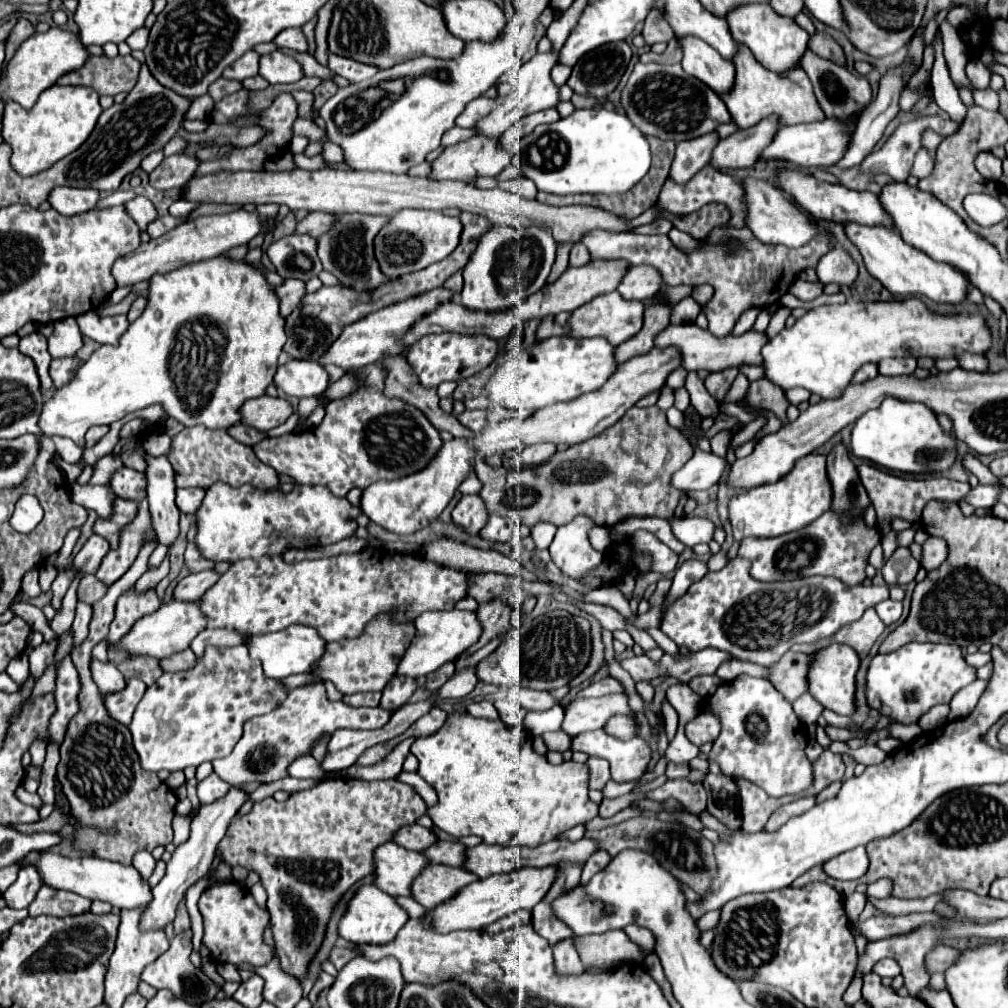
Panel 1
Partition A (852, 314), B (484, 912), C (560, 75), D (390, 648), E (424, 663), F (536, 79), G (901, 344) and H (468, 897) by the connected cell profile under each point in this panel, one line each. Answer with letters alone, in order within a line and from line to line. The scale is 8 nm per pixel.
A G
B H
C
D
E
F

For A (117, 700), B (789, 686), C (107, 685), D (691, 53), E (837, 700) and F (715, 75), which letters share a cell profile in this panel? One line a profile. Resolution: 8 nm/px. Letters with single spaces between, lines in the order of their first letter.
A
B
C
D F
E

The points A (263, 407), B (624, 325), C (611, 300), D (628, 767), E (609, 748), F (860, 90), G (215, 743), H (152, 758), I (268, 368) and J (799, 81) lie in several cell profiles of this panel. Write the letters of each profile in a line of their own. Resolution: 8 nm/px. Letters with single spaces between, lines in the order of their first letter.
A
B C
D E
F
G H
I
J

